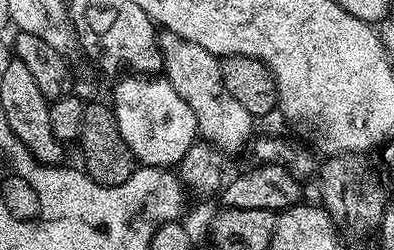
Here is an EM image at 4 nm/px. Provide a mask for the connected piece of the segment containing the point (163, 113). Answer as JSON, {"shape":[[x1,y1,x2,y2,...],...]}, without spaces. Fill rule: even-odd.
{"shape":[[125,75,121,79,113,89,111,108,119,123,119,135,123,135,123,143,133,152,134,162,142,166,180,166,187,147,199,137,191,107,179,99,179,91,164,76]]}

